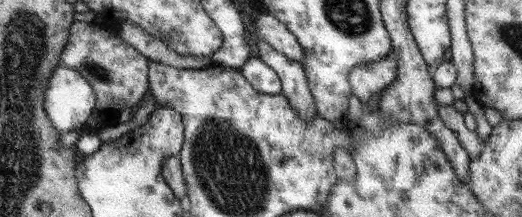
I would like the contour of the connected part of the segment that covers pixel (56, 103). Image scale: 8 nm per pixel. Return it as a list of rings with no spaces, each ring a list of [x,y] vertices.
[[[60,64],[45,90],[45,109],[60,133],[82,131],[96,109],[97,98],[91,82]]]

